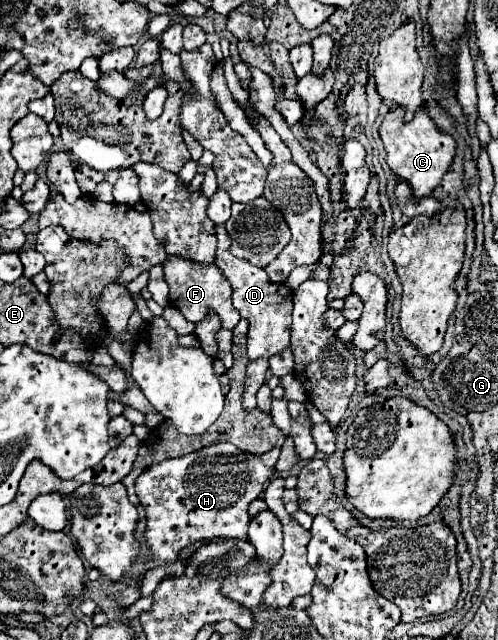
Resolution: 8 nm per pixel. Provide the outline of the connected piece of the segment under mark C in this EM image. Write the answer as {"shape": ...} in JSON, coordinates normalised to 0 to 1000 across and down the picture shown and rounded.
{"shape":[[[803,167],[783,173],[763,195],[763,217],[775,233],[779,261],[799,280],[819,283],[835,311],[855,308],[888,283],[916,242],[916,220],[904,211],[884,208],[851,170],[839,170],[823,192],[811,192],[811,173]]]}

